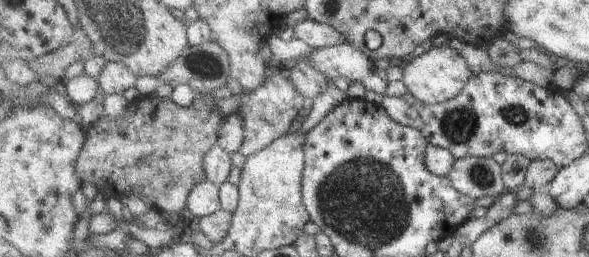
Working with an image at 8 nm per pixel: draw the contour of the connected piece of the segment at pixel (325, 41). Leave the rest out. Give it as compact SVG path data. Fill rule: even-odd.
M307 18L300 23L293 23L296 38L304 40L313 49L323 49L344 45L346 36L334 26L319 23L313 18Z

